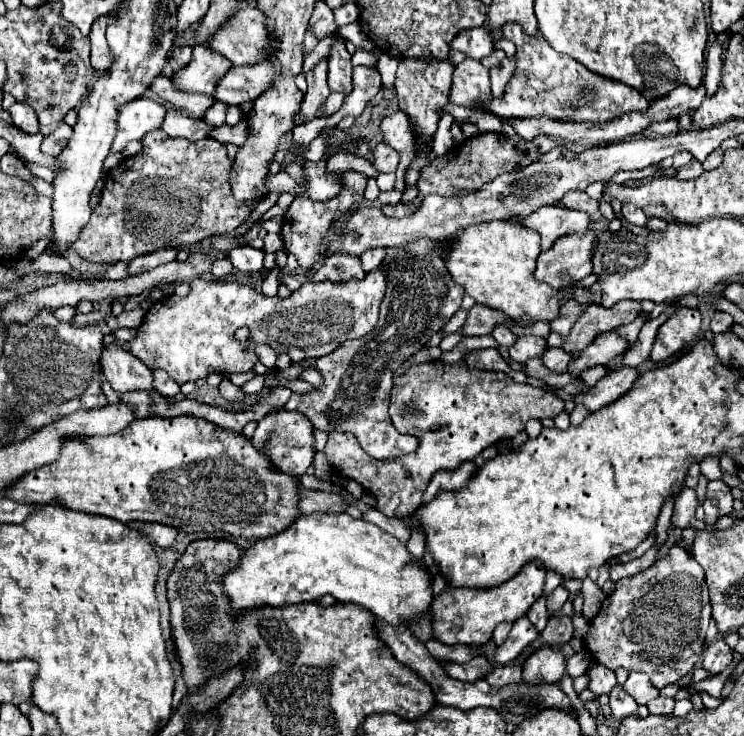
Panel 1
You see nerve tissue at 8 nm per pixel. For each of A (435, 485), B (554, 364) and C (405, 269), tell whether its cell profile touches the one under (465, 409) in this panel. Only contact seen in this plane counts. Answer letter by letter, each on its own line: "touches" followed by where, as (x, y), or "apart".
A: touches (441, 470)
B: apart
C: touches (397, 429)

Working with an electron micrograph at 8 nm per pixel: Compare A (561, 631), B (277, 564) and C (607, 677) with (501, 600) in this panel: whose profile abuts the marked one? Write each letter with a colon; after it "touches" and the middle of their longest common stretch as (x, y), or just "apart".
A: apart
B: touches (431, 606)
C: apart

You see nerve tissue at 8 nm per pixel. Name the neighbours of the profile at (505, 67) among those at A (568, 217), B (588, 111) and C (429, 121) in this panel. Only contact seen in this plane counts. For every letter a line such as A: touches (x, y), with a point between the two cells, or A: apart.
A: apart
B: touches (506, 82)
C: apart

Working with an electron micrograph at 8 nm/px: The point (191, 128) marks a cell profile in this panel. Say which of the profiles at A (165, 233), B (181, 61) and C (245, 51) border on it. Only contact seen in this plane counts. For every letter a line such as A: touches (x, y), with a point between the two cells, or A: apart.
A: touches (181, 137)
B: apart
C: apart

